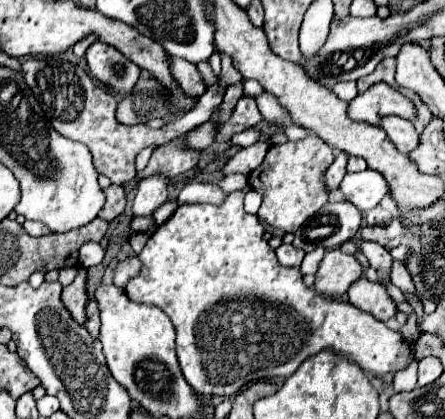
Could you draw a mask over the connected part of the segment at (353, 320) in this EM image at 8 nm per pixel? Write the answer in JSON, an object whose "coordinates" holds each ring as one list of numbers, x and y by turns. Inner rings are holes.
{"coordinates":[[234,191,228,195,226,199,226,205,224,207,224,201,220,205,180,205,174,215,164,223,160,225,148,239,146,247,138,253,138,259,142,263,142,269,136,277,132,277,124,291,128,295,130,301,136,301,136,303,146,303,146,305,156,305,160,307,174,323,174,329,176,329,176,355,178,355,178,361,180,361,180,367,182,367,182,373,186,377,186,381,192,385,192,389,198,393,198,395,222,395,222,397,232,397,236,395,242,385,250,383,250,381,258,381,258,379,272,379,272,377,290,377,296,367,306,359,306,357,312,357,316,353,320,353,322,349,330,349,332,353,336,355,342,355,350,361,354,361,356,365,360,365,364,369,364,373,368,375,384,375,384,373,396,373,404,367,410,365,410,361,414,359,414,343,406,341,398,331,392,331,388,329,382,321,374,319,370,313,364,313,360,309,356,309,354,305,350,305,348,301,340,301,340,299,332,299,332,297,324,297,324,295,316,295,316,291,312,291,310,287,306,287,302,283,302,273,300,273,300,267,282,267,276,259,276,253,274,249,262,239,264,235,264,227,258,223,258,217,256,215,250,215,244,211,242,207,242,201,244,201,244,193,242,191],[198,343,204,343,204,355,202,355,202,349,198,347]]}

